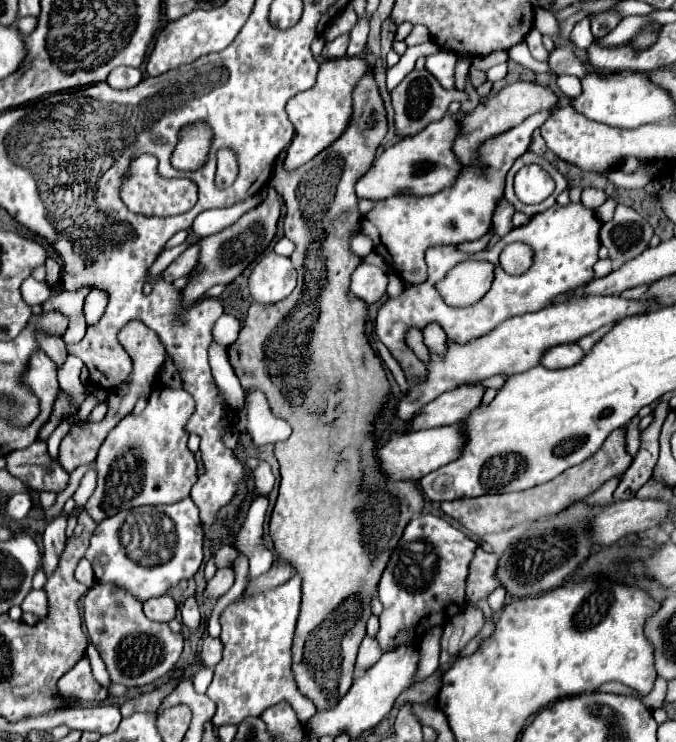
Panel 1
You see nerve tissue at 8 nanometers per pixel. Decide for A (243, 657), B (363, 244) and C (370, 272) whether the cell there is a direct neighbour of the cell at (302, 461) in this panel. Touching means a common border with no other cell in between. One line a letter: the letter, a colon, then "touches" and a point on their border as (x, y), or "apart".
A: touches (292, 645)
B: touches (352, 252)
C: touches (351, 290)

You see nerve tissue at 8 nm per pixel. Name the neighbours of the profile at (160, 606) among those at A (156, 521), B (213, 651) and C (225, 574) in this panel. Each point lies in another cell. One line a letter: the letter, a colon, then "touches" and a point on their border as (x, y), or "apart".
A: touches (154, 597)
B: apart
C: apart

